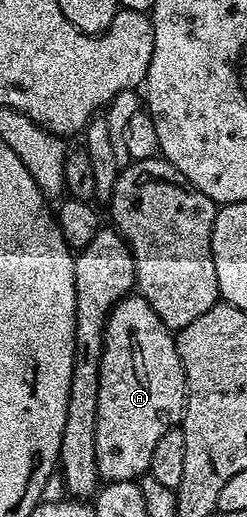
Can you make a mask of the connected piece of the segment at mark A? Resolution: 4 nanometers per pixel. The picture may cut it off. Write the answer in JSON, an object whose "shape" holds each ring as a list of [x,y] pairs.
{"shape":[[[127,295],[106,318],[102,361],[98,365],[98,418],[96,419],[96,467],[103,482],[138,481],[149,470],[152,451],[167,431],[181,422],[186,407],[186,376],[176,337],[140,295]]]}

